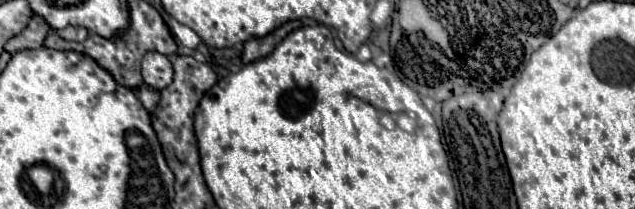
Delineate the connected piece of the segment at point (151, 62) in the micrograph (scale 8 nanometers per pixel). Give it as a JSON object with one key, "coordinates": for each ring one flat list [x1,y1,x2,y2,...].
{"coordinates":[[150,51,144,55,142,59,142,77,144,77,144,85,154,89,154,91,162,91,172,83,172,63,166,55]]}

